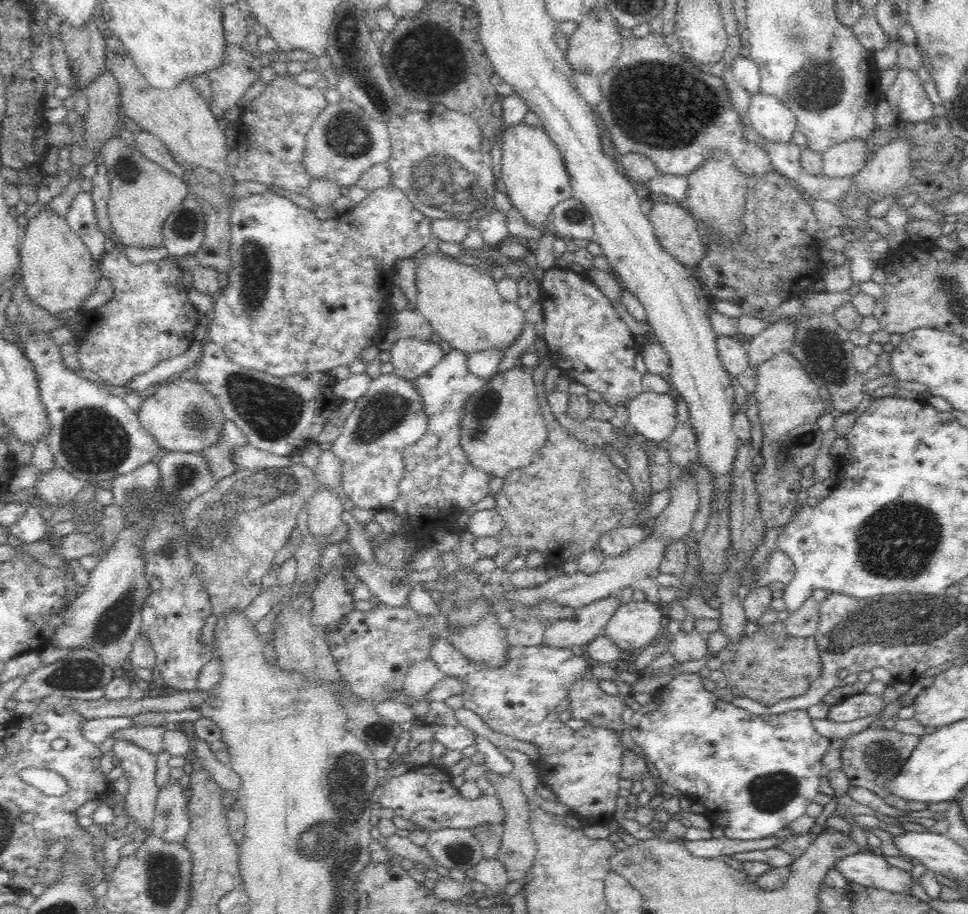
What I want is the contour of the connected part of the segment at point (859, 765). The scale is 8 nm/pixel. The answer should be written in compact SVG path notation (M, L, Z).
M868 727L864 731L848 737L841 750L842 771L846 773L850 787L864 787L877 793L896 810L904 812L920 812L926 810L928 803L909 801L892 795L888 791L886 784L900 774L901 769L910 759L912 752L916 751L919 744L919 738L916 736L904 735L896 730L886 730L885 728Z

